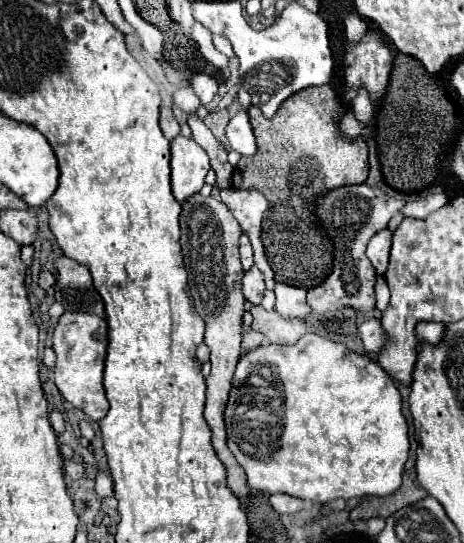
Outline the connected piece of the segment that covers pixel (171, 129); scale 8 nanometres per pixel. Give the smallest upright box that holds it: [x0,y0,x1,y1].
[160,106,180,140]

